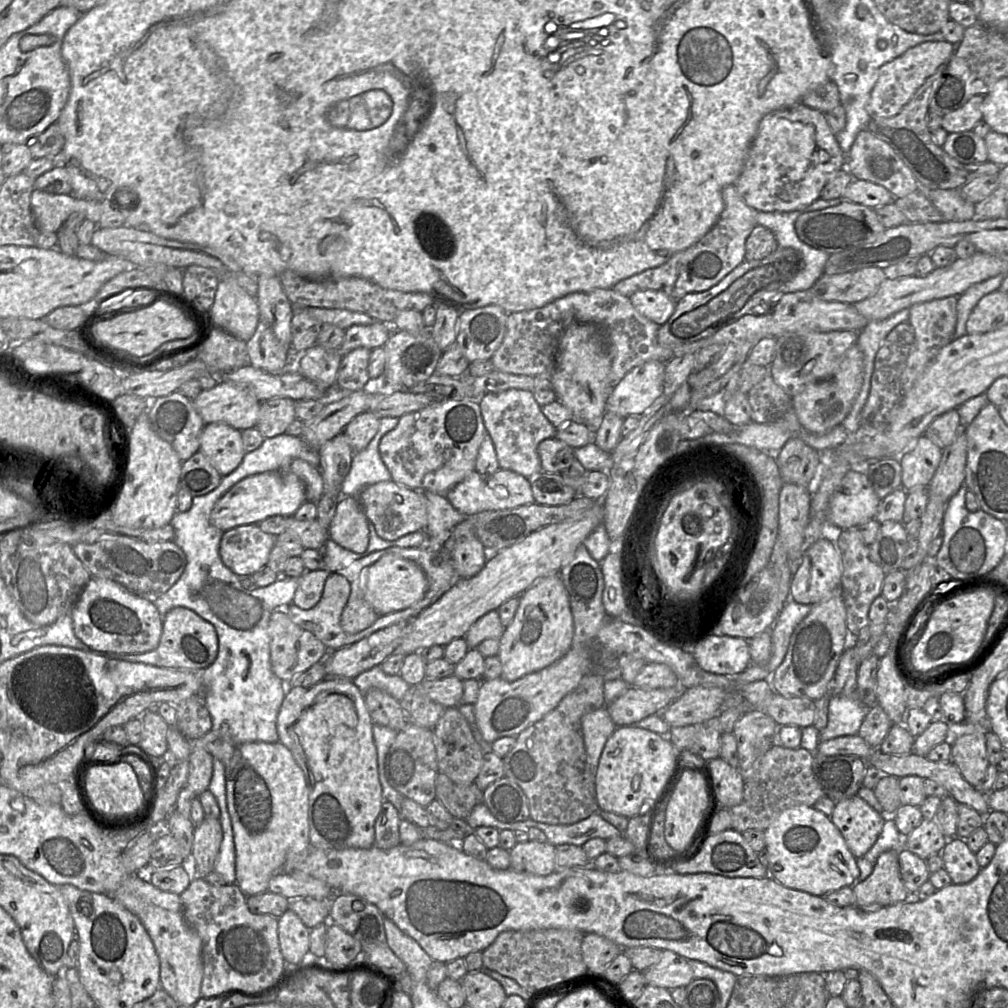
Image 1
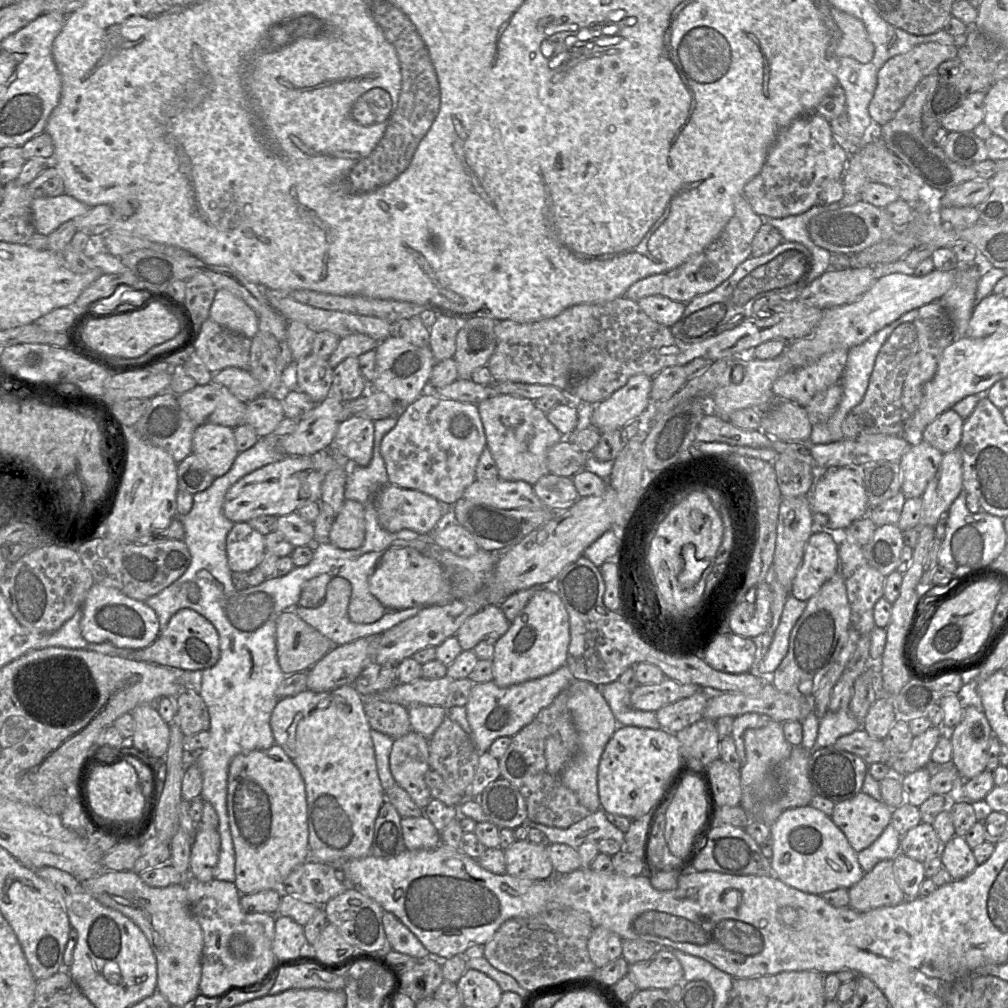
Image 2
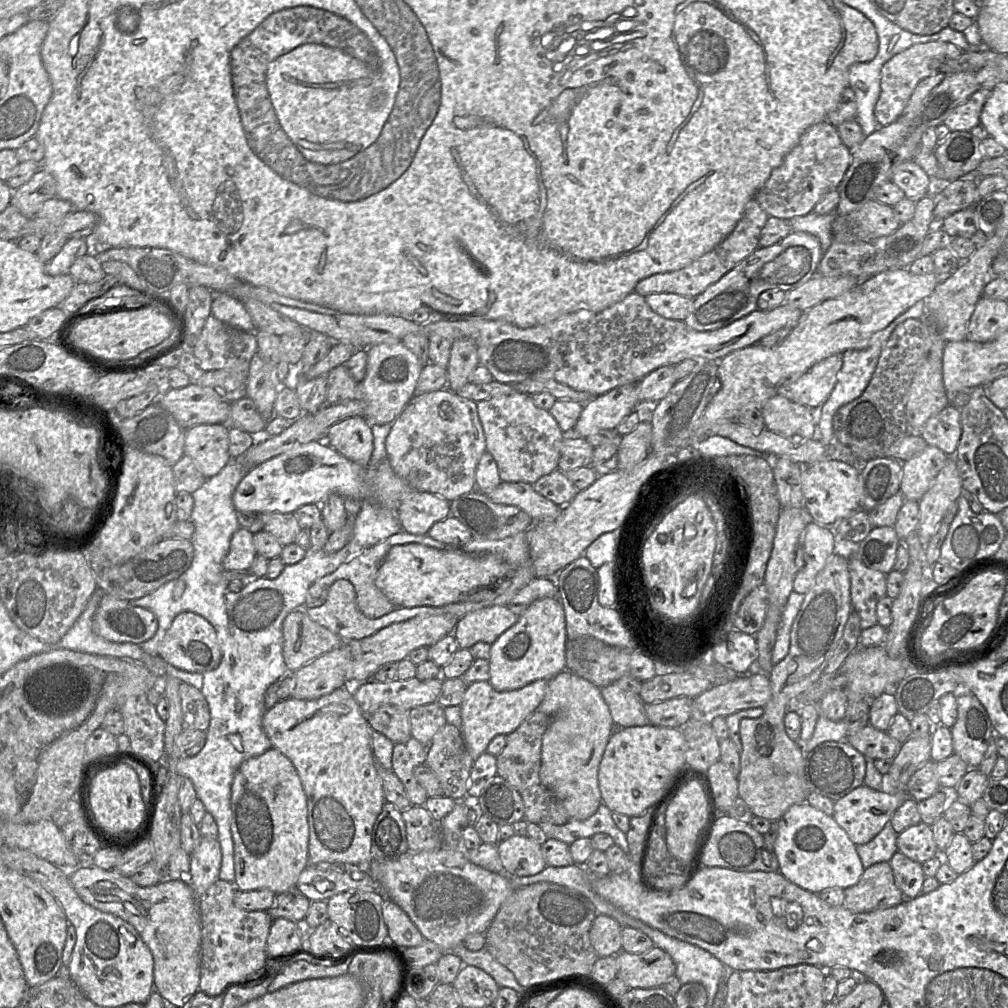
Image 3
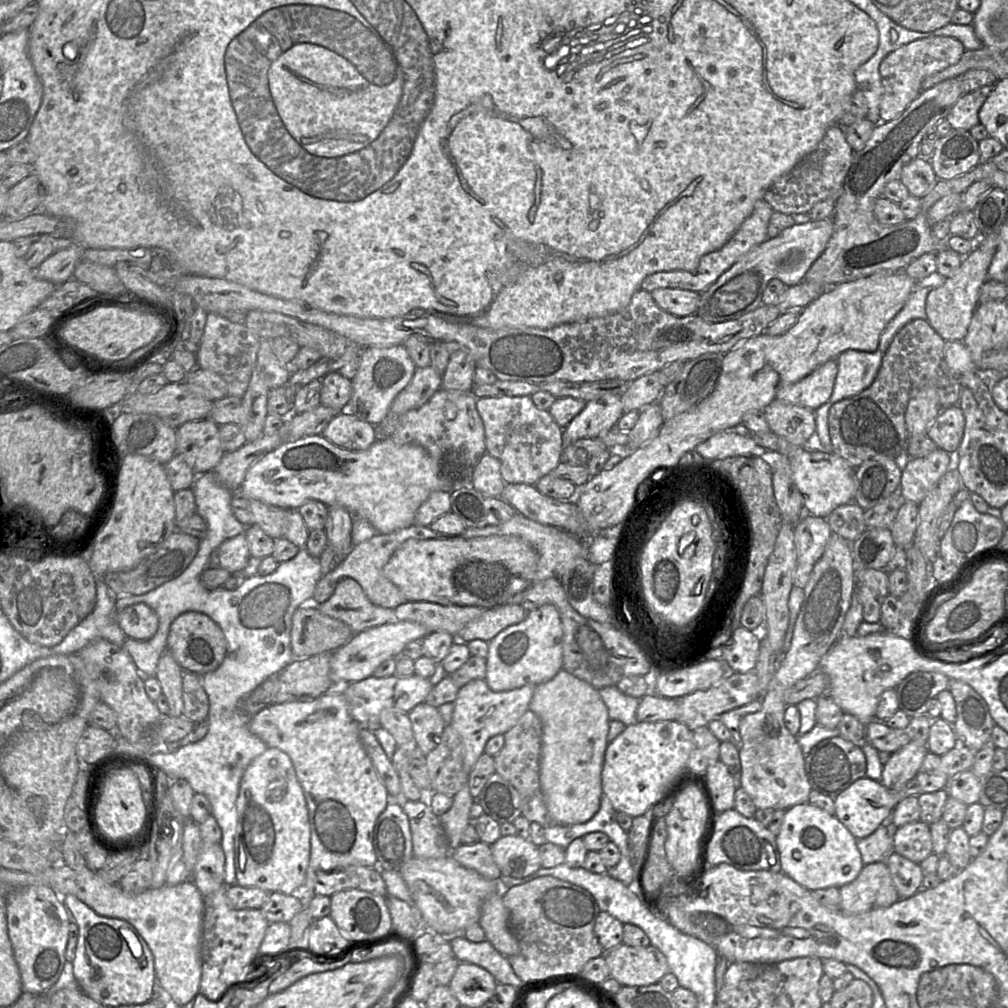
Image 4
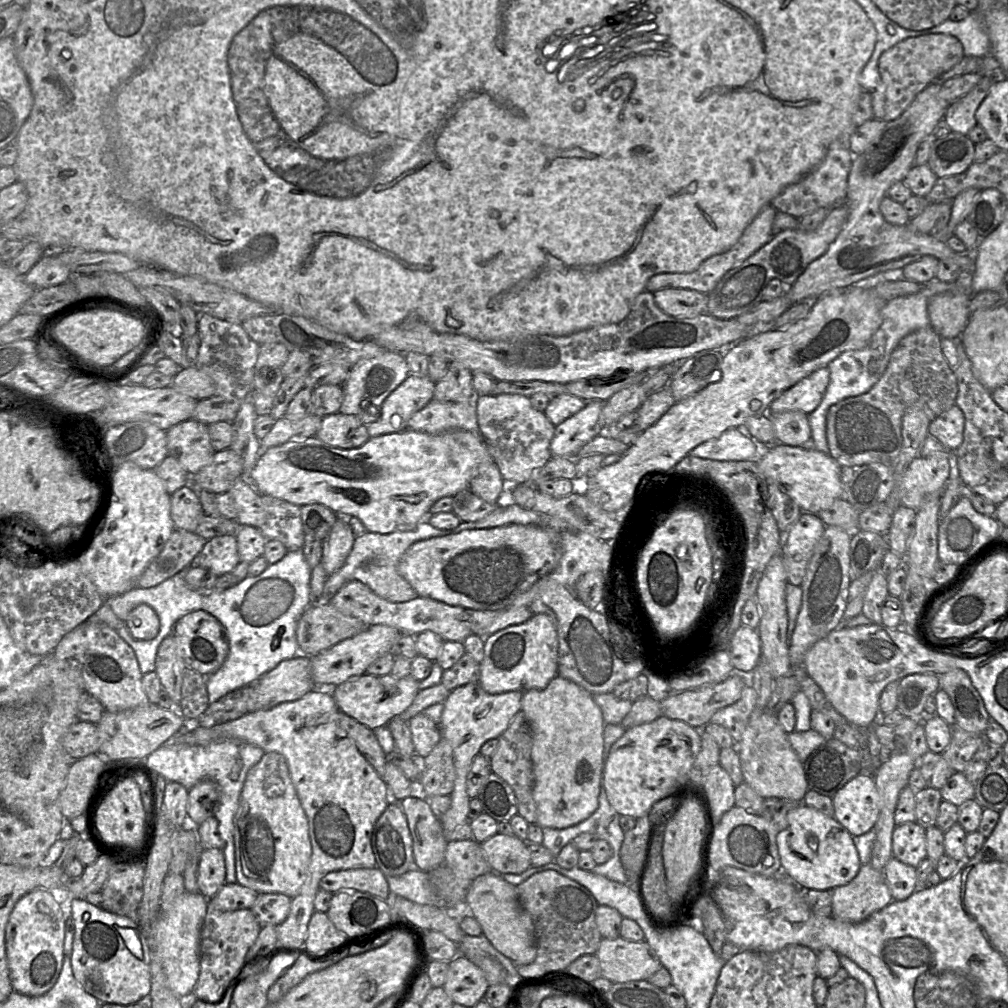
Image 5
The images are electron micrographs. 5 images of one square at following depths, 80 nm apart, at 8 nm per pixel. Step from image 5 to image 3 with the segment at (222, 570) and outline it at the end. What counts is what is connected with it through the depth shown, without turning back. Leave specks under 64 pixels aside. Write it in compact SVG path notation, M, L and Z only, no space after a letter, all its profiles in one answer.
M240 527L230 540L229 552L223 560L225 570L250 571L257 551L253 533Z

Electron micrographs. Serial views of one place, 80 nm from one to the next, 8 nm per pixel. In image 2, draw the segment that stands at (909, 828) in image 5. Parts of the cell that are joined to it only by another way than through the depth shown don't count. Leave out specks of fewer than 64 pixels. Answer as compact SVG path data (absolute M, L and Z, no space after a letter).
M921 822L902 836L900 852L923 863L929 857L941 856L943 845L933 825Z

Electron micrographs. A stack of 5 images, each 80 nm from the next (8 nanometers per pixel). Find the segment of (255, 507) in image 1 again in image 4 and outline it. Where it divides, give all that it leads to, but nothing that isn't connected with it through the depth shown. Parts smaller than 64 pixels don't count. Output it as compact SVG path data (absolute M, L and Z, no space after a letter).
M322 435L284 441L264 455L247 470L237 495L246 500L259 500L283 508L298 509L308 500L318 500L327 506L340 505L366 519L380 534L413 525L416 511L434 491L451 490L451 482L442 477L438 462L418 444L396 444L391 437L377 439L368 449L350 451L330 442Z

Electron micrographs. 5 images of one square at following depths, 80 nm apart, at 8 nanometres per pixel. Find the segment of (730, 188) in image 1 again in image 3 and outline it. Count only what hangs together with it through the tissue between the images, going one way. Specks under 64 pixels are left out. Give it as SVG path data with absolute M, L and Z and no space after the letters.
M755 199L749 200L745 206L743 216L734 230L714 249L682 269L653 274L640 280L634 291L643 297L661 292L675 293L692 298L697 297L759 247L761 230L768 218L767 212Z

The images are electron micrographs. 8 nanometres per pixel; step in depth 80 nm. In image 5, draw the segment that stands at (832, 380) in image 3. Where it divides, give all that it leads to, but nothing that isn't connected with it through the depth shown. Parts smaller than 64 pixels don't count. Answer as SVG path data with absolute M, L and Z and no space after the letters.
M828 367L820 368L783 392L770 404L767 414L800 411L811 414L821 403L829 384Z

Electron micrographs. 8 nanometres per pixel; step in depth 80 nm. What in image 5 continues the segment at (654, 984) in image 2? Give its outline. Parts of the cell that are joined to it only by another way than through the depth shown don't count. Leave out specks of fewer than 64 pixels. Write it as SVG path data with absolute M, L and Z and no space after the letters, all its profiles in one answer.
M602 938L595 955L600 963L601 976L612 983L648 980L663 967L646 941Z

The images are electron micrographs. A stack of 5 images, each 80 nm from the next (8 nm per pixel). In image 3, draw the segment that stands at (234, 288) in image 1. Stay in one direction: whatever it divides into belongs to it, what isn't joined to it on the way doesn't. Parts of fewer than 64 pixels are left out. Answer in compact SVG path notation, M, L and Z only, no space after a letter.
M214 293L211 314L228 326L246 332L255 332L254 323L243 302L230 293Z

